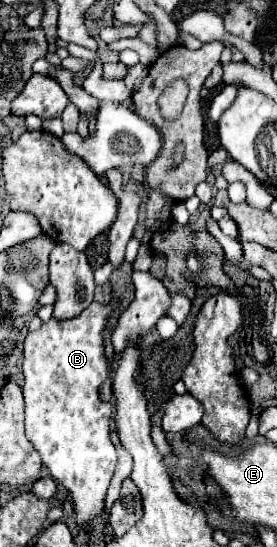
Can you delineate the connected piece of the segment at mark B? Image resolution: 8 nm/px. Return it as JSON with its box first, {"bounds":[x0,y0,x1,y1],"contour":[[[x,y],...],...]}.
{"bounds":[22,300,118,524],"contour":[[[108,300],[108,302],[92,302],[84,312],[80,312],[76,318],[72,320],[58,320],[58,318],[50,318],[48,322],[44,322],[36,332],[30,332],[24,340],[24,376],[26,376],[26,382],[22,386],[24,390],[24,400],[26,400],[26,438],[34,444],[34,448],[40,452],[42,456],[42,462],[44,466],[50,470],[50,474],[54,476],[54,480],[58,480],[64,488],[68,488],[68,492],[72,494],[72,502],[74,502],[74,510],[76,510],[76,518],[78,518],[78,524],[86,524],[88,520],[92,520],[94,516],[100,516],[104,514],[104,496],[106,496],[106,488],[112,480],[112,474],[114,474],[114,468],[116,468],[116,462],[118,462],[118,454],[116,454],[116,448],[110,440],[110,420],[112,420],[112,414],[114,414],[114,408],[112,404],[108,402],[102,402],[98,398],[98,390],[100,386],[110,378],[110,370],[108,370],[108,364],[106,364],[106,356],[104,356],[104,330],[108,326],[108,320],[110,316],[114,314],[114,310],[118,308],[118,300]]]}

